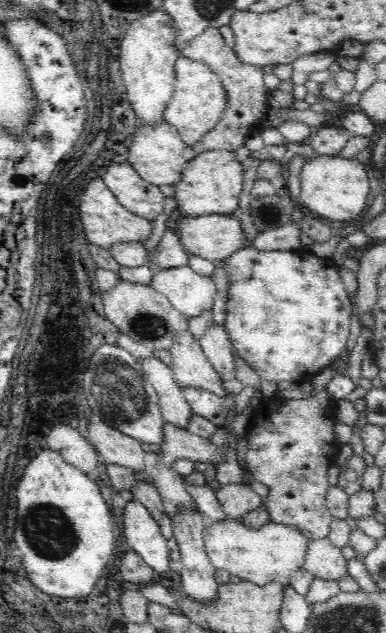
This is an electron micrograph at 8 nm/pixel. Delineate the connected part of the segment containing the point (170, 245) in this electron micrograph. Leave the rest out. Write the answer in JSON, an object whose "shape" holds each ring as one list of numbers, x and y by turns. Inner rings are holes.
{"shape":[[179,207,167,220,167,232,160,239,158,246,148,258,149,267,154,270,164,270,181,267,187,264,187,250,181,244,181,238,177,236,178,223,183,221,187,215,183,214]]}

